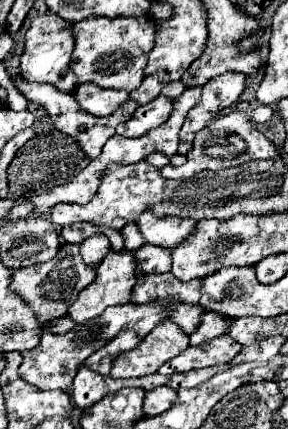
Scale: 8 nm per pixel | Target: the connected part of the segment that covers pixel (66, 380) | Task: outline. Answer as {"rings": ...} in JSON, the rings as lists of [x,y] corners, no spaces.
{"rings":[[[127,303],[127,305],[115,305],[105,309],[105,313],[85,325],[75,325],[69,333],[65,335],[53,335],[49,333],[49,329],[43,329],[43,337],[41,343],[31,349],[29,353],[23,353],[23,363],[19,367],[21,379],[51,391],[51,389],[67,389],[73,383],[73,377],[77,373],[77,369],[83,365],[83,361],[95,353],[97,349],[101,349],[101,345],[109,343],[113,337],[117,337],[121,331],[125,329],[133,329],[139,337],[147,335],[155,325],[159,325],[163,319],[173,319],[185,333],[193,333],[199,325],[199,317],[205,313],[203,307],[199,305],[185,305],[185,303],[177,303],[173,305],[173,309],[163,309],[159,303],[147,303],[147,305],[135,305],[135,303]]]}

